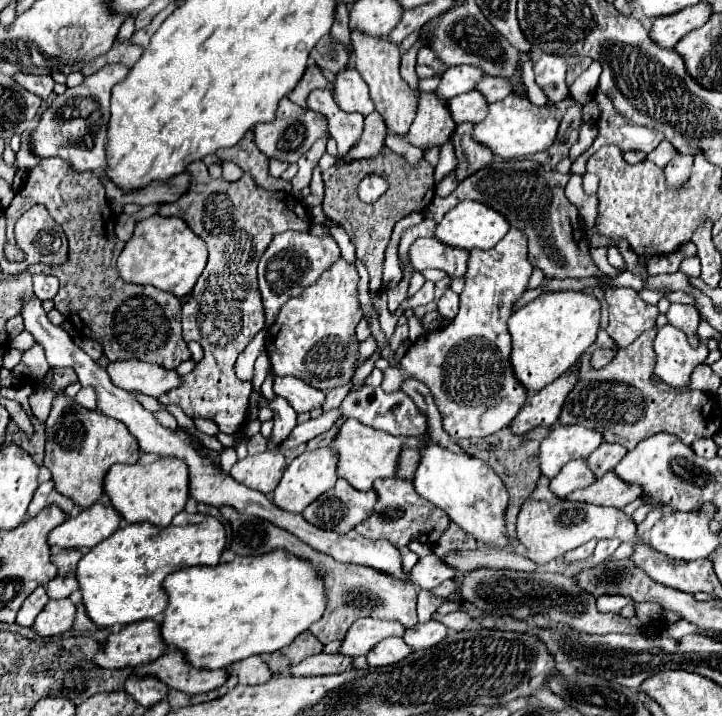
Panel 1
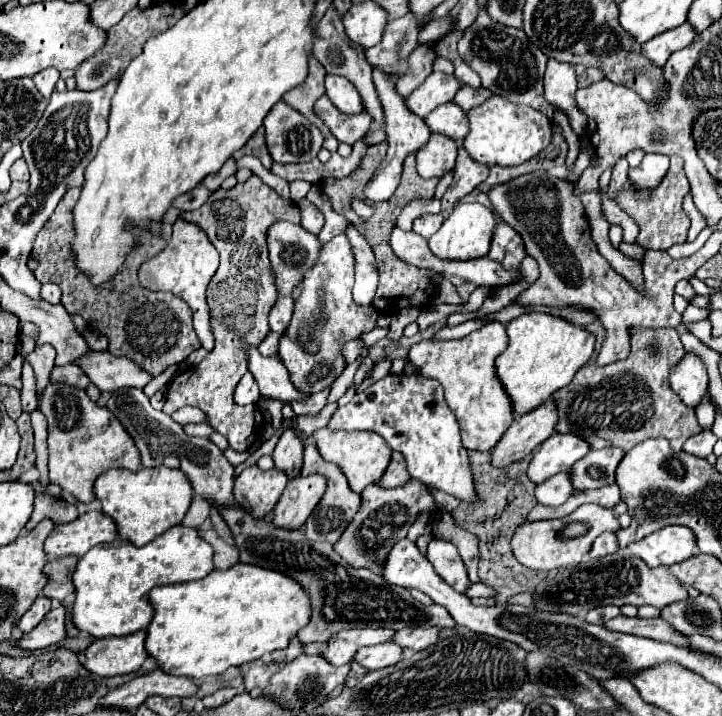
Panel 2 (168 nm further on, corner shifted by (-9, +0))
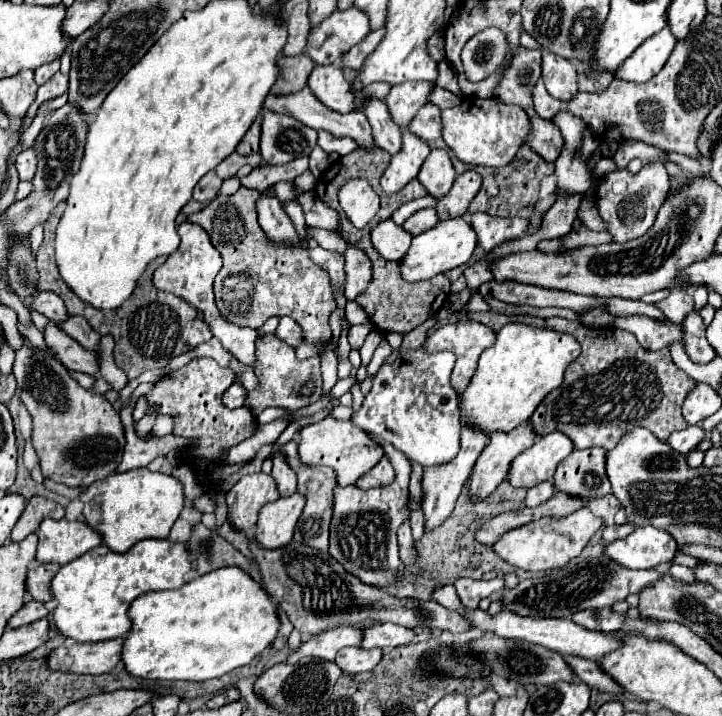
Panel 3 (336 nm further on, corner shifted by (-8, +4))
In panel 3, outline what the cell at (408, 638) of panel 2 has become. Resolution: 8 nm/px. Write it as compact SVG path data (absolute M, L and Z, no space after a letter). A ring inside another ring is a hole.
M378 623L362 631L362 649L386 649L386 647L400 647L414 639L414 631L394 623Z

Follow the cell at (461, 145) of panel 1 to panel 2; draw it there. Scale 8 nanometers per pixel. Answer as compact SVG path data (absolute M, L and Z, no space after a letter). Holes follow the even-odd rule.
M461 147L459 155L457 155L457 163L455 163L455 179L451 183L451 187L447 189L447 193L441 199L443 209L453 209L457 199L465 197L467 193L471 193L481 181L487 179L489 173L489 165L485 163L477 163L473 161L467 151Z

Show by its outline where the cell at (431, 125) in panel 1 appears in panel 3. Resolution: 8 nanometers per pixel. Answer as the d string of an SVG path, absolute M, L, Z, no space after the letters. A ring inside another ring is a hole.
M440 149L432 151L426 157L418 173L418 181L424 185L428 195L436 199L444 197L450 191L450 185L454 183L454 179L456 179L456 171L450 163L450 157L446 151L440 151Z

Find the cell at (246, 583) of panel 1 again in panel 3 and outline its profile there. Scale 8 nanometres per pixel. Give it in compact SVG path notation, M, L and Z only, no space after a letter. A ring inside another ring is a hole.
M222 567L214 573L202 575L184 583L174 591L156 591L140 595L128 609L132 619L130 633L124 637L122 663L124 669L140 679L166 679L166 681L208 681L224 673L248 665L260 655L276 637L280 621L276 605L270 595L238 567Z

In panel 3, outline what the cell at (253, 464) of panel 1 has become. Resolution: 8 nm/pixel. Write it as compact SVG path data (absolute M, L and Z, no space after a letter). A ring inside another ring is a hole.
M266 473L244 475L228 493L228 521L238 531L248 531L256 525L258 511L278 499L278 491L274 489L274 479Z

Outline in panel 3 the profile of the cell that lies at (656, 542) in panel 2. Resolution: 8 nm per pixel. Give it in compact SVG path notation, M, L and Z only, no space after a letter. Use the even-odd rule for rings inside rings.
M652 525L638 527L628 537L604 545L604 555L626 569L654 569L660 563L668 563L676 551L674 537Z

